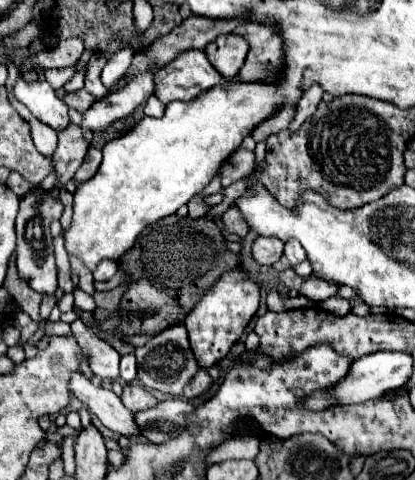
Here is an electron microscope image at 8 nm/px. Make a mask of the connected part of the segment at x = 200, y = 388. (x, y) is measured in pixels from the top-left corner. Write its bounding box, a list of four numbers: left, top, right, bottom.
[184,370,212,400]

